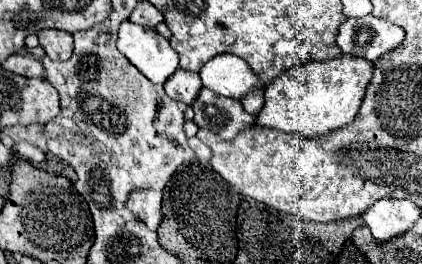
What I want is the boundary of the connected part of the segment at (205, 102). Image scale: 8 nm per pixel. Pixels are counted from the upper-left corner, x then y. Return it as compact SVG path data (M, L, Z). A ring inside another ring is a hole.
M202 88L194 108L194 122L200 128L206 128L218 134L222 140L232 140L236 134L254 124L254 116L248 114L240 102L212 94L212 90Z

